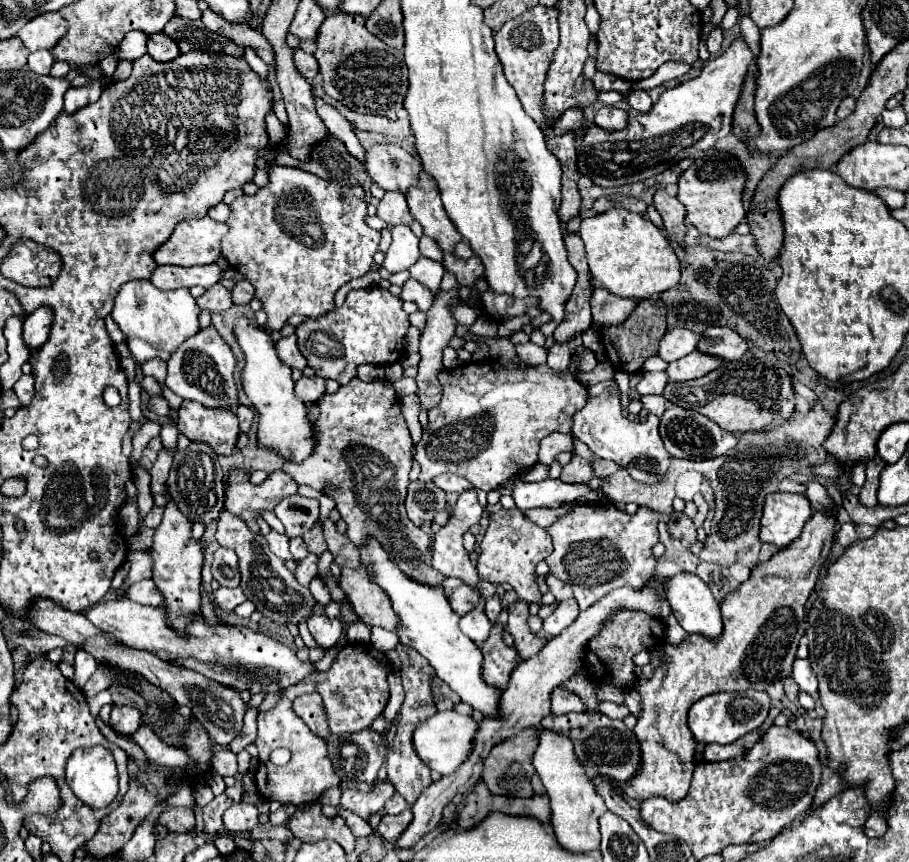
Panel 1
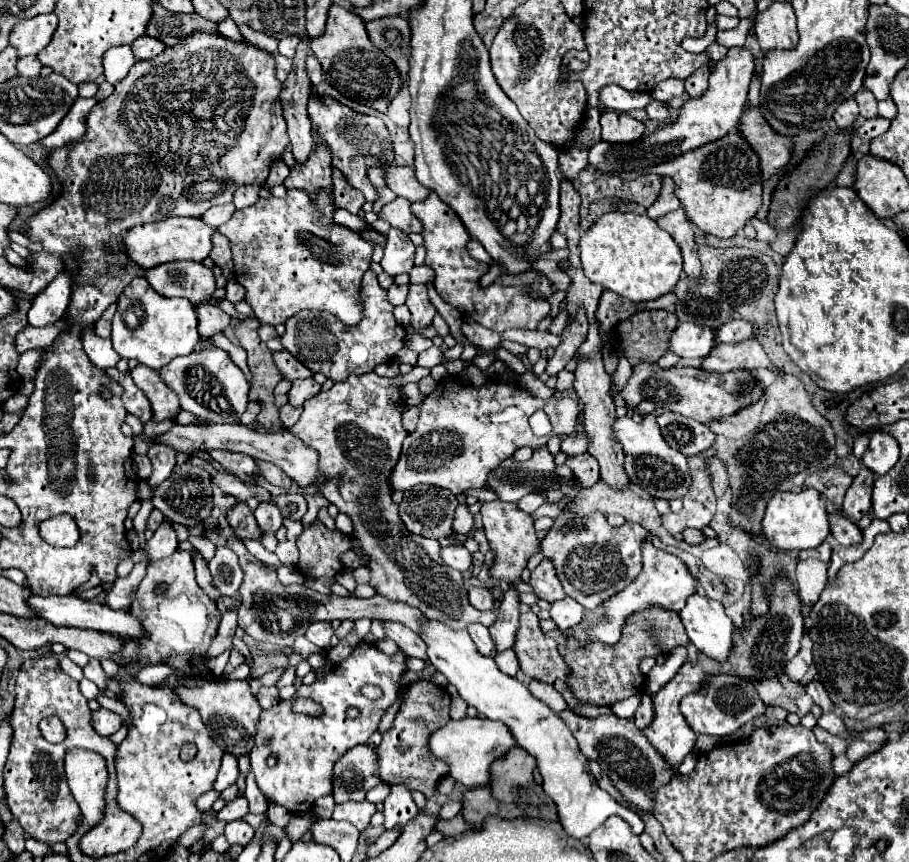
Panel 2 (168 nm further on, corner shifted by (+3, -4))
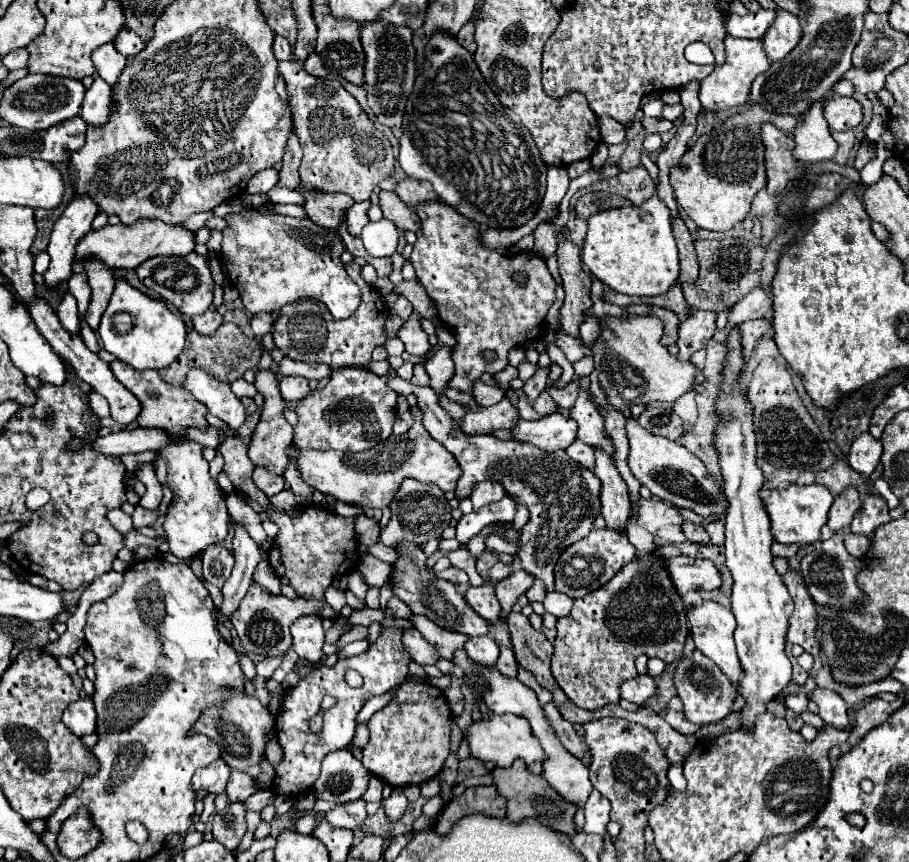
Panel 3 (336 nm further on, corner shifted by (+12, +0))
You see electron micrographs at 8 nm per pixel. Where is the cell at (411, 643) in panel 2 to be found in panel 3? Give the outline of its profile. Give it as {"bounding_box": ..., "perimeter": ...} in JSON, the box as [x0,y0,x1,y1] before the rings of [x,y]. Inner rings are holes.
{"bounding_box":[402,628,440,664],"perimeter":[[[406,628],[404,630],[404,636],[402,636],[402,644],[404,644],[404,650],[412,656],[414,662],[418,664],[436,664],[436,660],[440,658],[436,648],[432,644],[428,644],[422,634],[414,628]]]}

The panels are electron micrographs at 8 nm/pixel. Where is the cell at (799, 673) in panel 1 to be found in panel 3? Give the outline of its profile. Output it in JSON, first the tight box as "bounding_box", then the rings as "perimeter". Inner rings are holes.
{"bounding_box":[808,688,850,728],"perimeter":[[[816,688],[816,690],[812,690],[808,694],[808,698],[818,704],[818,708],[820,708],[818,714],[820,714],[820,718],[826,724],[832,724],[836,728],[846,728],[850,724],[848,706],[846,706],[846,702],[834,690]]]}

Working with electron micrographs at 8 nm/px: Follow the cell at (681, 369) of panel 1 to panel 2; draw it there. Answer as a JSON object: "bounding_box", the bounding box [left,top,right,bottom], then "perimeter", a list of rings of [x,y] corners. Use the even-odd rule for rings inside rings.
{"bounding_box":[701,338,781,376],"perimeter":[[[757,338],[743,340],[739,344],[721,344],[709,352],[709,356],[703,360],[701,368],[705,372],[729,372],[729,370],[753,370],[753,368],[766,368],[772,371],[776,376],[781,374]]]}

